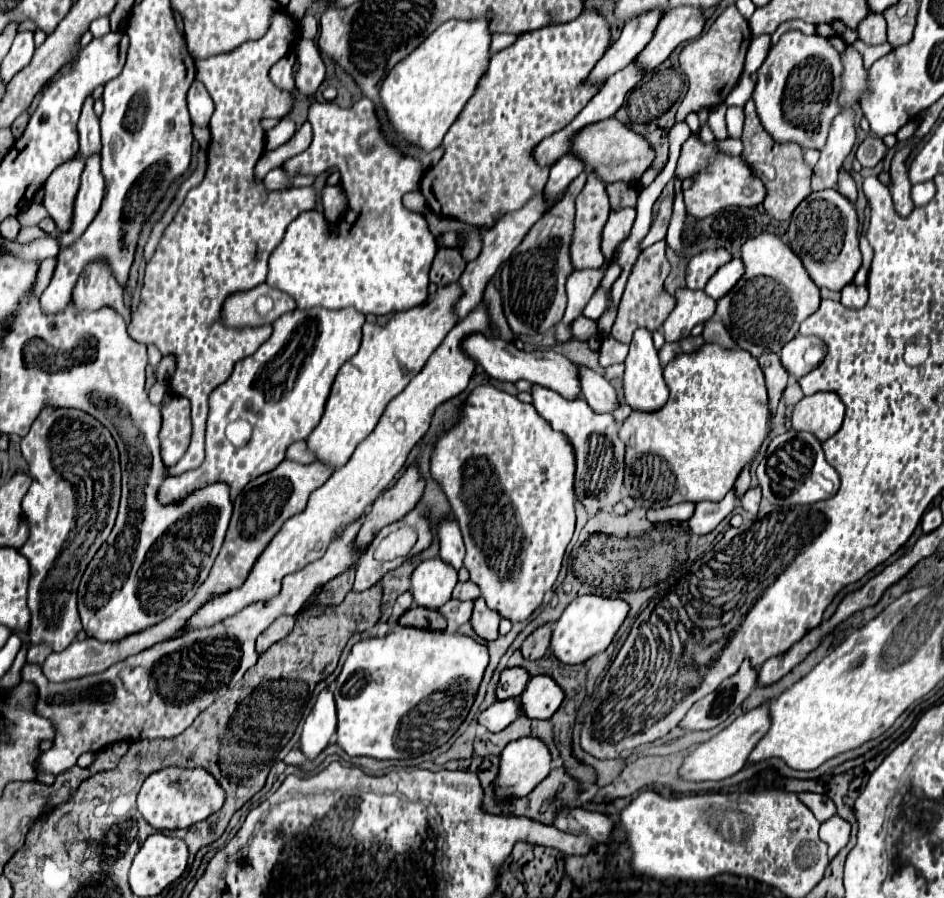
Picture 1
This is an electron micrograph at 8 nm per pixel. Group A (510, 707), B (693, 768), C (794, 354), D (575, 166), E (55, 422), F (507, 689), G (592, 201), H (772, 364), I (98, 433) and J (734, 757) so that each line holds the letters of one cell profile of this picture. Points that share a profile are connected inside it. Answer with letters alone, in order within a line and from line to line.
A
B J
C
D
E I
F
G
H

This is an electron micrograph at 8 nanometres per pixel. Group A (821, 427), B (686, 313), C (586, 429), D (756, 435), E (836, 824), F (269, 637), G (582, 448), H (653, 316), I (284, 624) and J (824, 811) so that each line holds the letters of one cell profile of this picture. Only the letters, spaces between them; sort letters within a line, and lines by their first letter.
A
B
C G
D
E
F I
H
J

